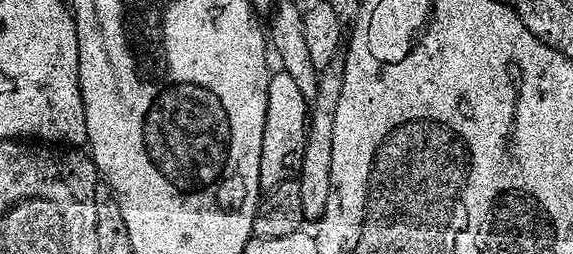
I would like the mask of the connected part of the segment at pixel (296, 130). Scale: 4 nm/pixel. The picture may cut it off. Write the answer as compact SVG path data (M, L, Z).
M279 69L267 80L267 108L265 109L265 129L261 137L261 169L259 186L266 189L286 179L294 179L301 169L307 140L307 120L309 100L301 93L297 81L289 73Z

